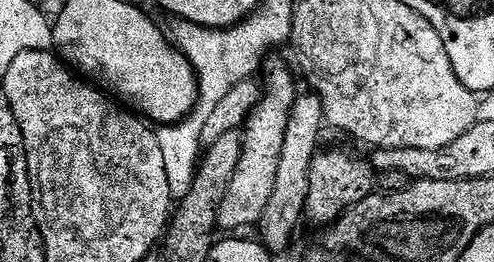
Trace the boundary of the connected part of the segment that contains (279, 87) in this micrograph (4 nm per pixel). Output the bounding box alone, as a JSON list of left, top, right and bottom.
[215,59,297,234]

